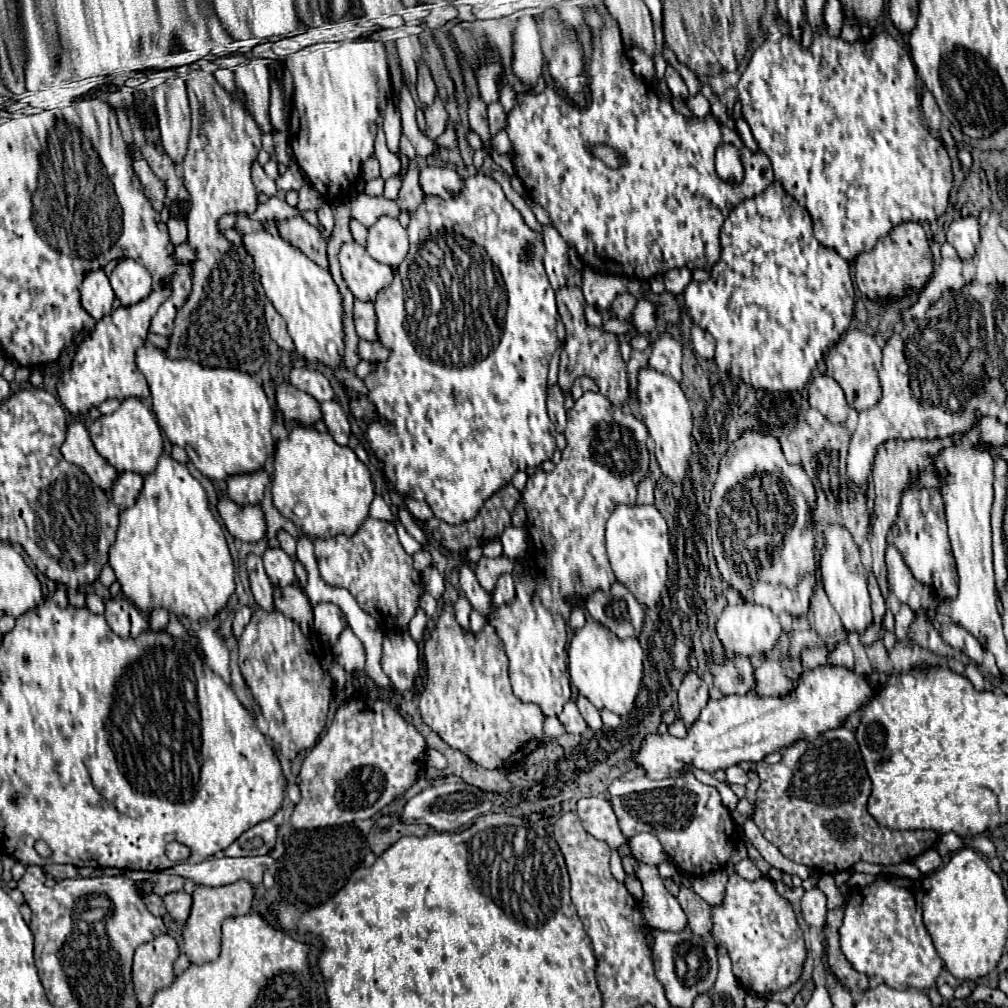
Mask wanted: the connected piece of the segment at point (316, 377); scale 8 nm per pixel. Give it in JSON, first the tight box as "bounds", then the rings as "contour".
{"bounds":[290,368,334,402],"contour":[[[294,368],[290,372],[290,384],[294,384],[298,390],[308,392],[318,402],[334,400],[334,390],[328,382],[328,378],[312,368]]]}

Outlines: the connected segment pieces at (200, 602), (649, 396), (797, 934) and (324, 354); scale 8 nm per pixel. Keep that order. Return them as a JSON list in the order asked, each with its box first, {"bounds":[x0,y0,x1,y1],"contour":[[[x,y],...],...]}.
[{"bounds":[110,454,234,620],"contour":[[[162,454],[152,474],[144,476],[144,486],[136,496],[136,504],[120,512],[120,526],[116,540],[110,546],[110,560],[122,592],[140,610],[168,608],[172,614],[184,614],[190,620],[212,618],[220,608],[226,606],[234,592],[234,564],[224,538],[224,530],[214,518],[208,494],[202,484],[188,472],[188,468],[176,462],[170,454]]]},{"bounds":[638,368,694,484],"contour":[[[644,368],[640,370],[640,376],[638,376],[638,402],[640,402],[640,412],[644,416],[644,424],[648,426],[650,438],[656,444],[656,460],[664,476],[674,484],[682,484],[686,470],[690,470],[694,462],[694,452],[692,452],[694,424],[692,424],[690,404],[680,384],[666,374],[660,374],[652,368]]]},{"bounds":[710,876,806,998],"contour":[[[730,876],[722,904],[710,906],[710,914],[712,940],[728,952],[732,974],[748,994],[766,998],[798,982],[806,962],[804,932],[798,926],[792,904],[776,890],[770,878],[762,876],[750,882],[740,876]]]},{"bounds":[234,214,344,366],"contour":[[[236,214],[234,228],[242,236],[246,252],[254,260],[254,268],[260,276],[260,284],[268,300],[274,304],[278,314],[288,324],[288,334],[294,340],[296,352],[310,364],[322,362],[326,366],[338,366],[344,354],[344,332],[342,332],[342,296],[328,270],[316,266],[310,258],[304,258],[288,240],[266,232],[264,222],[254,220],[250,214]]]}]

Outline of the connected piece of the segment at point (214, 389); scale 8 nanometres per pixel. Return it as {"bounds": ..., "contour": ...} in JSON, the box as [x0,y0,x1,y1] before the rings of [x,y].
{"bounds":[136,346,274,482],"contour":[[[142,346],[136,352],[136,366],[144,374],[150,394],[152,410],[156,414],[158,426],[172,444],[178,444],[186,450],[190,462],[210,480],[220,482],[232,474],[260,470],[266,458],[274,452],[274,440],[270,436],[272,426],[272,408],[266,400],[262,386],[240,370],[230,368],[204,368],[190,358],[168,358],[162,348]]]}

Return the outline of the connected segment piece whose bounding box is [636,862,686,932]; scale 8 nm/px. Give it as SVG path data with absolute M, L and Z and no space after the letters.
M638 862L636 878L642 882L644 898L640 900L640 910L650 928L680 932L686 926L686 914L674 896L664 890L662 878L656 866L646 866Z

